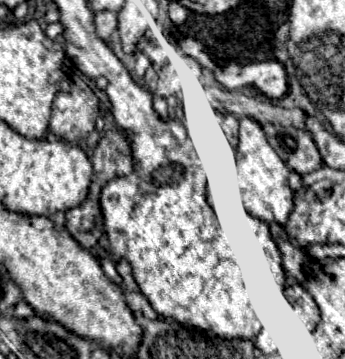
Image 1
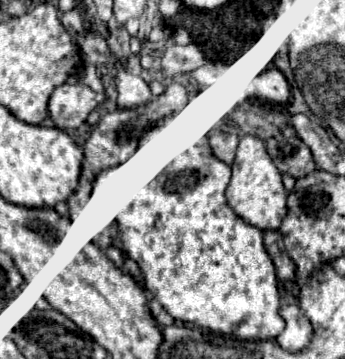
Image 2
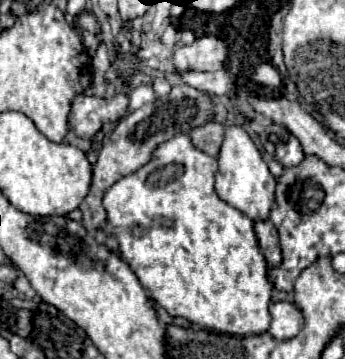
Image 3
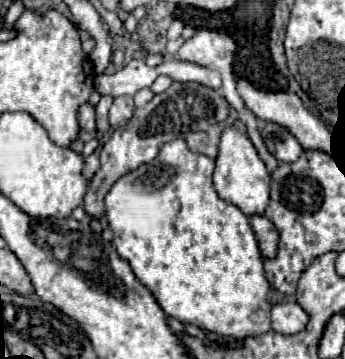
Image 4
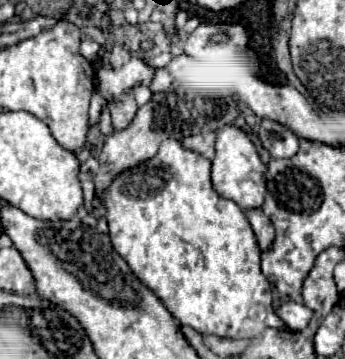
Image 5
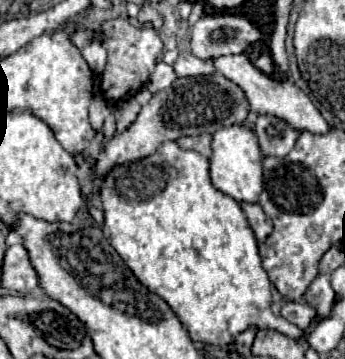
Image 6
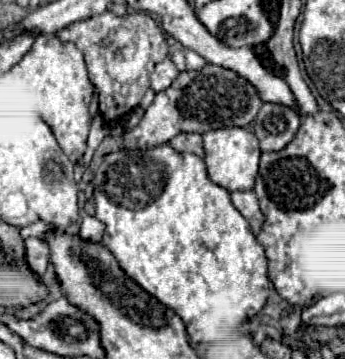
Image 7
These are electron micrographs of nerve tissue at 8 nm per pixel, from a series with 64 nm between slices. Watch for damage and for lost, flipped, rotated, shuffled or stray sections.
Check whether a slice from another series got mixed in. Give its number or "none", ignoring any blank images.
none

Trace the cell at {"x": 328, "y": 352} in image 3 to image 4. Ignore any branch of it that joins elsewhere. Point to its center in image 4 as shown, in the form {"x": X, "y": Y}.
{"x": 331, "y": 343}

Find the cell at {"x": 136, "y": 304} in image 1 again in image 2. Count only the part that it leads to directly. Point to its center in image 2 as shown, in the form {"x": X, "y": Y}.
{"x": 164, "y": 319}

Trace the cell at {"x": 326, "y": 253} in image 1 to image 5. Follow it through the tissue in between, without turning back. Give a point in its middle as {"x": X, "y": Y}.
{"x": 344, "y": 272}

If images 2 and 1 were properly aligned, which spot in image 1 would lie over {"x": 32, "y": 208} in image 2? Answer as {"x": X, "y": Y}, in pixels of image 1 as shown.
{"x": 33, "y": 218}

